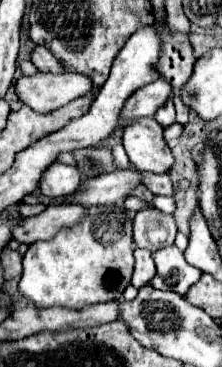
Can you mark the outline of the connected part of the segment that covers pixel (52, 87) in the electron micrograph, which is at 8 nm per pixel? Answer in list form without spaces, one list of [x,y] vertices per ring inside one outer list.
[[[78,72],[62,74],[34,74],[22,76],[16,82],[18,98],[36,112],[52,112],[60,106],[88,94],[92,90],[92,80]]]

